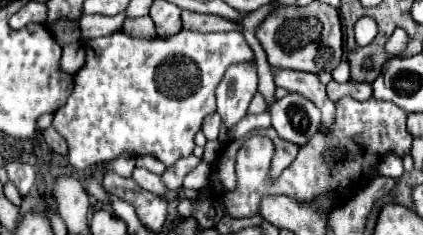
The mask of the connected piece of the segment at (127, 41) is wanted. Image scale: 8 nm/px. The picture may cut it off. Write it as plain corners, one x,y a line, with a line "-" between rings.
180,30
170,38
130,38
124,32
116,32
104,38
84,42
86,64
74,74
74,90
64,106
54,114
52,126
70,148
70,164
76,170
96,166
104,160
116,160
120,156
150,154
164,166
172,166
176,160
192,154
194,136
200,130
202,118
216,110
214,88
224,76
226,68
234,62
252,60
254,54
240,32
224,34
200,34

